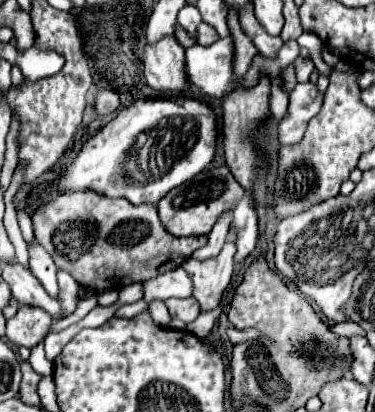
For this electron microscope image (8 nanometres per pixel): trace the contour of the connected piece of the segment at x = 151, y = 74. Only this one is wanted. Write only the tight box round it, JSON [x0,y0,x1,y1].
[143,36,189,92]

